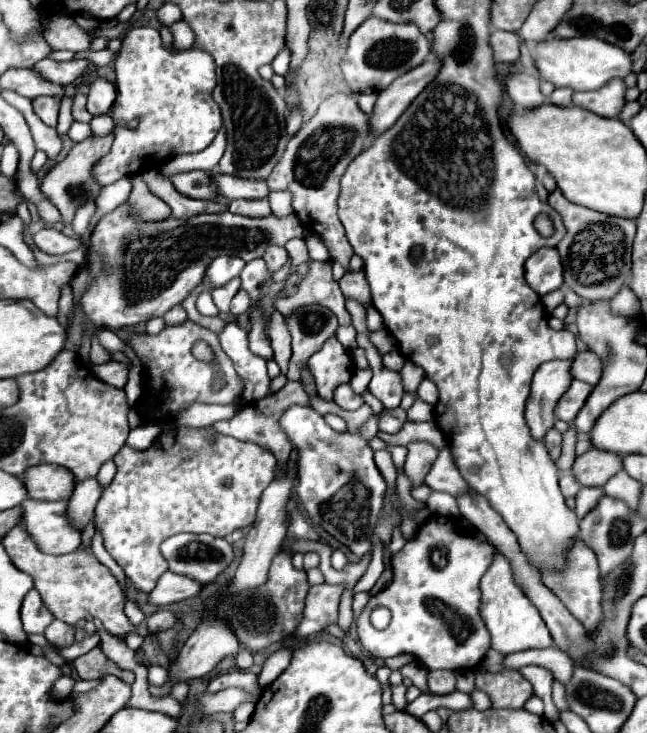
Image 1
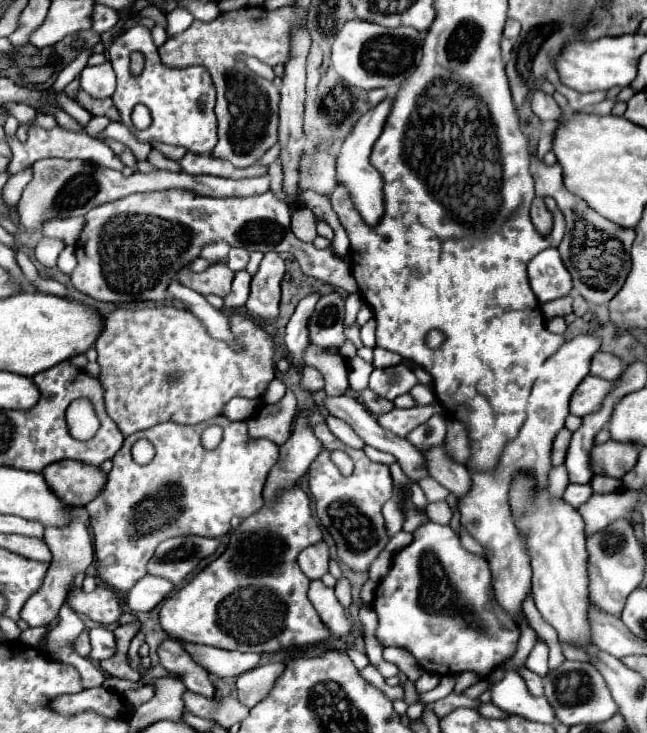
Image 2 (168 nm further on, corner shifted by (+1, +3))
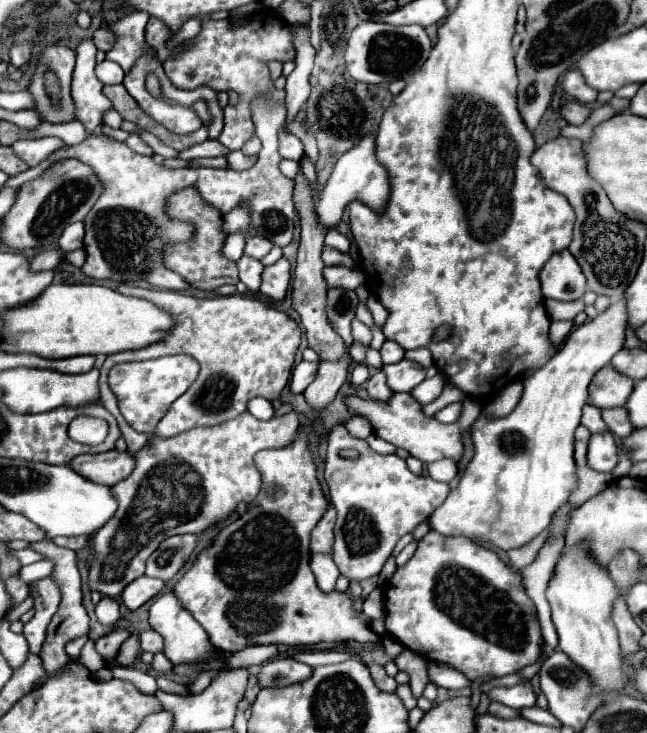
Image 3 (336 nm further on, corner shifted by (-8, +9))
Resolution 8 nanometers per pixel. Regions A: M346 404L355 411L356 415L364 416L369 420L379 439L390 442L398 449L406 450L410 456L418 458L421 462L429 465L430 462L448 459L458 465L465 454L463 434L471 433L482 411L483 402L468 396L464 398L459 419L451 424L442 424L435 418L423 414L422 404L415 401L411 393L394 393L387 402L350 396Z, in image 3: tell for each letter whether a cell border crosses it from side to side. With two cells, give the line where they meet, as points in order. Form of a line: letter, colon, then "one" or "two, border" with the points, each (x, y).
A: one

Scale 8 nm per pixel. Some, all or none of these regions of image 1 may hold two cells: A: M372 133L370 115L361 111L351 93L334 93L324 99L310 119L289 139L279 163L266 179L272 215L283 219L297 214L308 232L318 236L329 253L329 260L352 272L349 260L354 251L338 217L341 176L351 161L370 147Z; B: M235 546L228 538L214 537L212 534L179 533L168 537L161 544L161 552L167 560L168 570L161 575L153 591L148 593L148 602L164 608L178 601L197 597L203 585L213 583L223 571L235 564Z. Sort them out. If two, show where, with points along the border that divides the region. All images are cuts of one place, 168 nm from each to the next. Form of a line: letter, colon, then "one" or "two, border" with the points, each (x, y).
A: two, border (270, 192), (273, 190), (285, 190), (291, 196), (291, 205), (294, 213)
B: two, border (168, 570), (186, 574), (203, 584)

